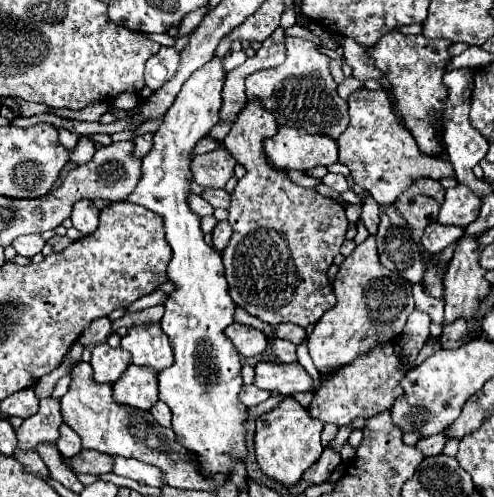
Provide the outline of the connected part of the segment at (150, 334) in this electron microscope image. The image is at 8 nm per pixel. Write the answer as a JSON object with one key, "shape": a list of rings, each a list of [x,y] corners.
{"shape":[[[159,324],[129,328],[127,336],[121,338],[121,348],[131,354],[131,364],[135,366],[147,366],[159,372],[173,364],[169,338],[161,332]]]}

